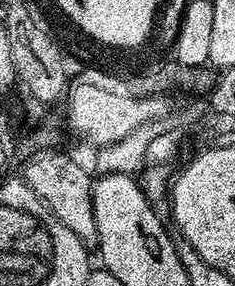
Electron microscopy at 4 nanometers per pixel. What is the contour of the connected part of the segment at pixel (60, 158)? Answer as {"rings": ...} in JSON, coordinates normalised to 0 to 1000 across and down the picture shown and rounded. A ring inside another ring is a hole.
{"rings":[[[281,524],[187,528],[174,542],[136,542],[94,573],[89,622],[119,640],[157,675],[157,689],[183,696],[187,717],[217,734],[349,850],[400,853],[413,839],[413,773],[396,759],[396,689],[387,685],[387,643],[396,612],[366,598],[302,542],[281,542]]]}

